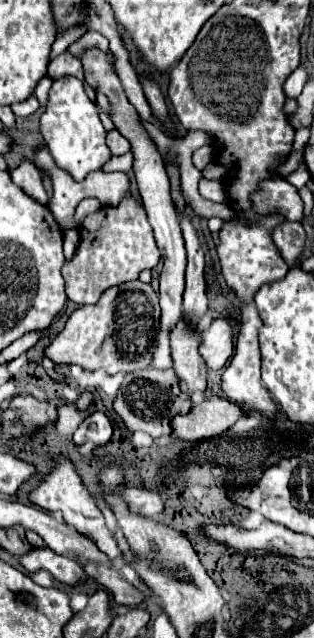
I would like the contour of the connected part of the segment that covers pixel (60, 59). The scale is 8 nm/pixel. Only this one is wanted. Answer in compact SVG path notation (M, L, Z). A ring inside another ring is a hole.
M64 51L62 55L54 57L48 65L48 75L52 79L60 79L60 77L66 77L66 75L72 75L72 77L78 77L80 81L84 81L84 73L82 73L82 63L78 57L74 57L72 53Z

